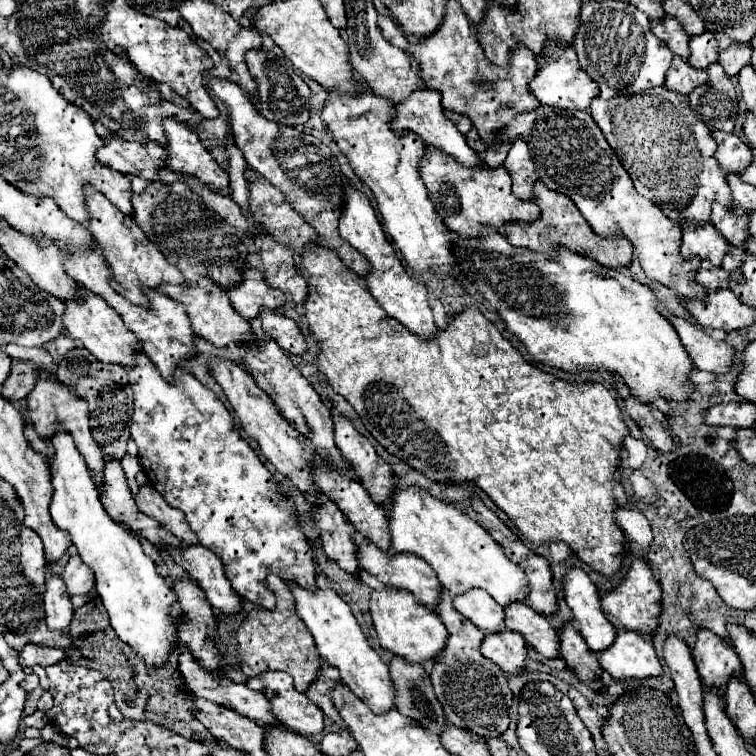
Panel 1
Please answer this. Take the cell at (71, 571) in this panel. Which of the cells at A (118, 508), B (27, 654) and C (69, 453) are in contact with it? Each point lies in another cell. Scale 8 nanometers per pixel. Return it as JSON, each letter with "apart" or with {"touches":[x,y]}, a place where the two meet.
{"A":"apart","B":"apart","C":{"touches":[88,566]}}

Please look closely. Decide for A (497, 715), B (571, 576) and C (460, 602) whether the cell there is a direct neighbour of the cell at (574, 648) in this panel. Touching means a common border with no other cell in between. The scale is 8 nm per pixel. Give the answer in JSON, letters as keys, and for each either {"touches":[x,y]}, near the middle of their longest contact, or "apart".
{"A":"apart","B":{"touches":[584,639]},"C":"apart"}

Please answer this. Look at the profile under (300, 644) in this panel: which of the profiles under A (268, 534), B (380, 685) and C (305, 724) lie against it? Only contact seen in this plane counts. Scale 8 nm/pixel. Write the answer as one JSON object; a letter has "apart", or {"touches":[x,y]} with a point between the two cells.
{"A":{"touches":[271,590]},"B":{"touches":[303,621]},"C":{"touches":[285,673]}}

